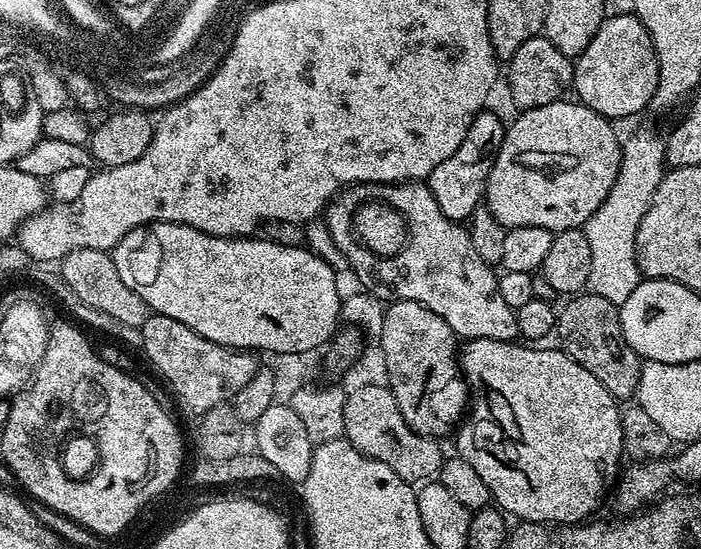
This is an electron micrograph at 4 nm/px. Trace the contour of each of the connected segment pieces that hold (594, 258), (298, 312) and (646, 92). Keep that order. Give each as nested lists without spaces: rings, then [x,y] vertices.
[[[640,128],[629,140],[625,139],[620,154],[620,169],[606,202],[582,225],[586,242],[590,242],[590,278],[587,291],[606,298],[606,302],[620,305],[634,294],[640,285],[642,273],[636,261],[638,226],[654,202],[654,194],[662,182],[666,165],[664,146],[666,140],[652,128]]]
[[[158,222],[138,226],[118,242],[114,251],[111,253],[112,261],[118,266],[118,274],[122,274],[122,282],[134,290],[134,294],[140,295],[147,302],[149,309],[153,313],[174,318],[174,322],[182,322],[190,326],[202,338],[210,342],[218,342],[227,348],[239,348],[241,350],[255,350],[260,352],[272,352],[271,354],[298,354],[299,352],[315,353],[316,348],[320,348],[324,343],[331,341],[337,335],[338,327],[336,322],[341,319],[342,293],[336,285],[336,272],[320,256],[315,256],[311,252],[311,247],[298,247],[290,245],[279,245],[267,238],[256,240],[255,235],[251,236],[215,236],[206,234],[202,230],[194,230],[194,226],[189,224],[171,224],[170,222]]]
[[[634,14],[627,15],[609,15],[605,18],[602,26],[598,26],[598,34],[590,38],[590,46],[586,46],[584,53],[574,60],[572,88],[575,99],[581,104],[590,106],[590,110],[609,118],[632,116],[635,112],[645,111],[650,98],[654,98],[654,90],[658,86],[658,58],[654,50],[654,42],[643,22]]]

